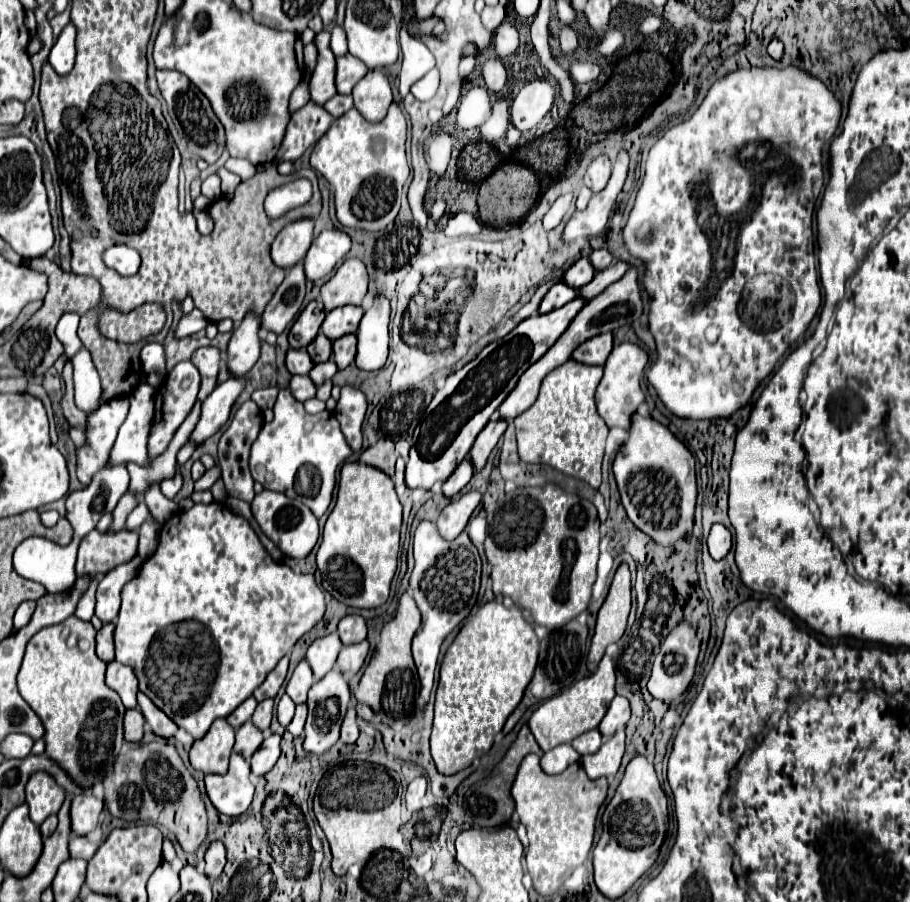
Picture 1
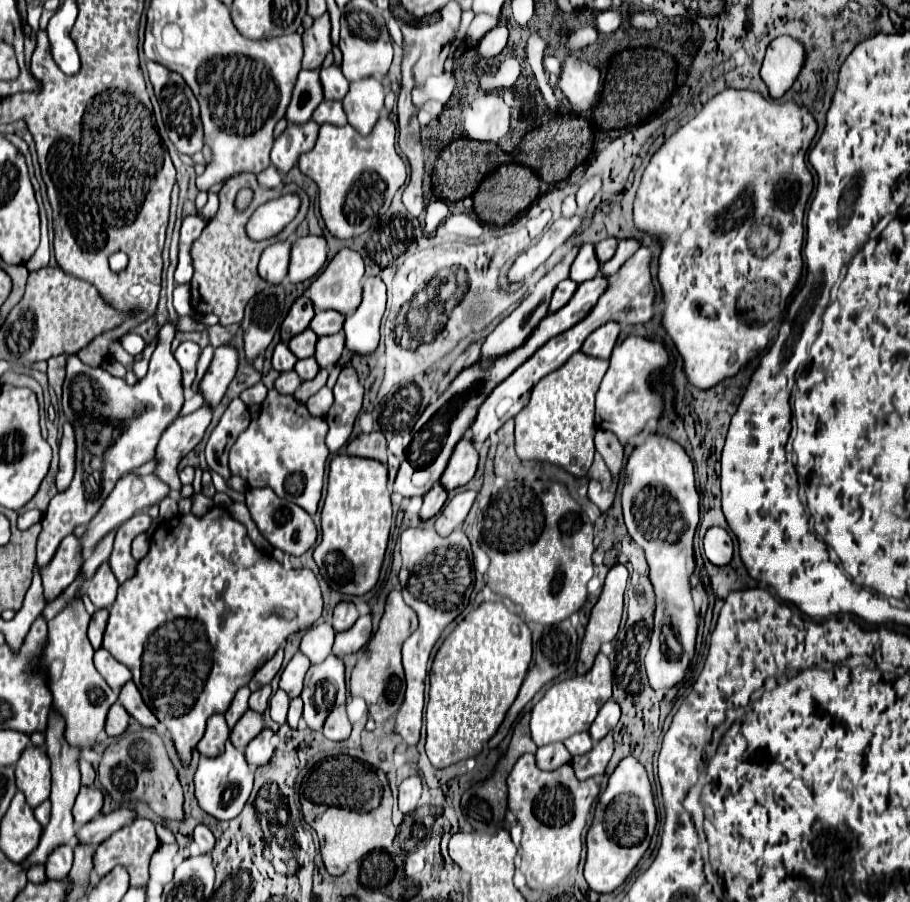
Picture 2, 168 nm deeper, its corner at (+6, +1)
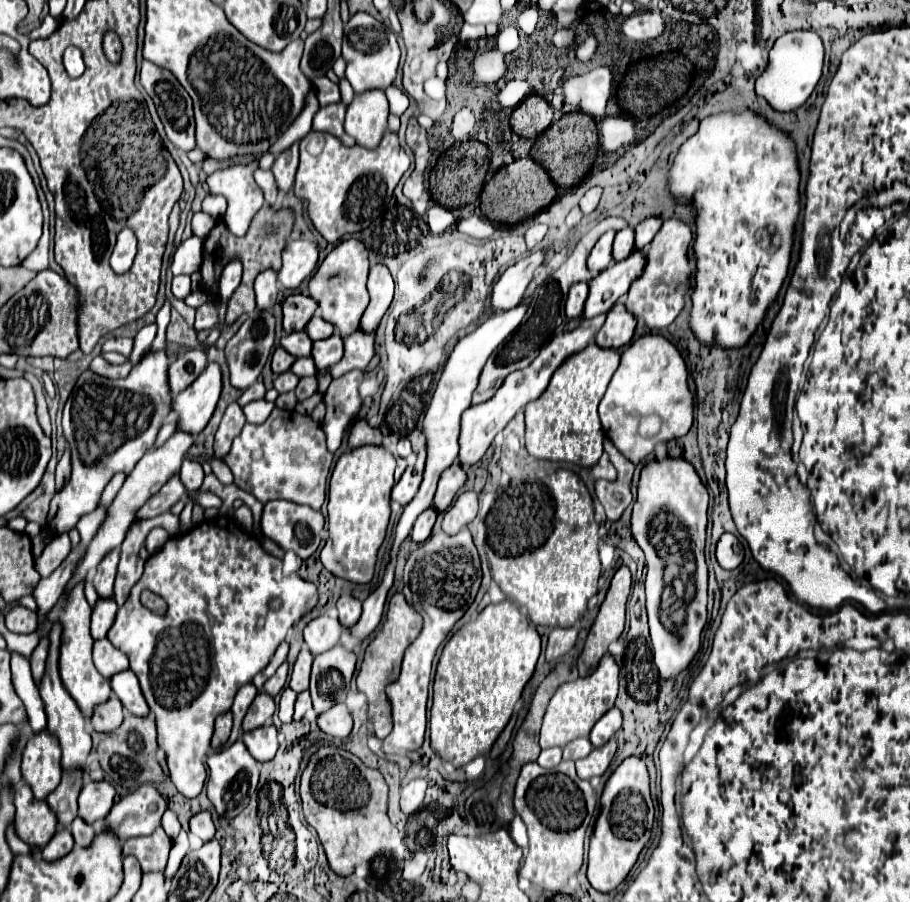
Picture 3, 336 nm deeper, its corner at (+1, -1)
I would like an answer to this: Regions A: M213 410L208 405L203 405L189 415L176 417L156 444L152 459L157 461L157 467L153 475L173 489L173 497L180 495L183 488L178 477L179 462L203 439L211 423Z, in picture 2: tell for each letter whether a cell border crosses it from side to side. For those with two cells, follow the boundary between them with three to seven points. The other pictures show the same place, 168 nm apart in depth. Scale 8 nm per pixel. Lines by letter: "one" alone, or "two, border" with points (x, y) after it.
A: one

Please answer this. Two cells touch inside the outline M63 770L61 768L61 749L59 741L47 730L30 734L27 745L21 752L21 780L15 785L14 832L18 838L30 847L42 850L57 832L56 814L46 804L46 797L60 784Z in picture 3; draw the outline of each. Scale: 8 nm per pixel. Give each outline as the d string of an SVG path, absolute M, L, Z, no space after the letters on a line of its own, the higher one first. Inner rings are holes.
M47 730L30 734L21 752L21 780L32 788L34 797L46 800L60 784L62 773L61 749L56 737Z
M24 780L14 788L14 832L30 847L42 850L57 832L56 814L50 810L46 800L39 801L34 797L32 788Z

